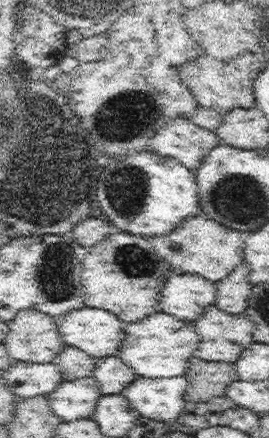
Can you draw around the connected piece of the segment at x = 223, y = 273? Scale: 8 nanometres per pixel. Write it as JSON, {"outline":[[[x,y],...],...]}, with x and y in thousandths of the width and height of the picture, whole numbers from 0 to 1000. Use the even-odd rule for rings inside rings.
{"outline":[[[766,495],[710,498],[677,511],[658,527],[602,543],[561,546],[572,564],[654,614],[677,614],[669,623],[736,628],[773,642],[810,646],[833,642],[855,623],[881,614],[911,596],[907,564],[911,534],[862,527],[855,518],[810,514]]]}

